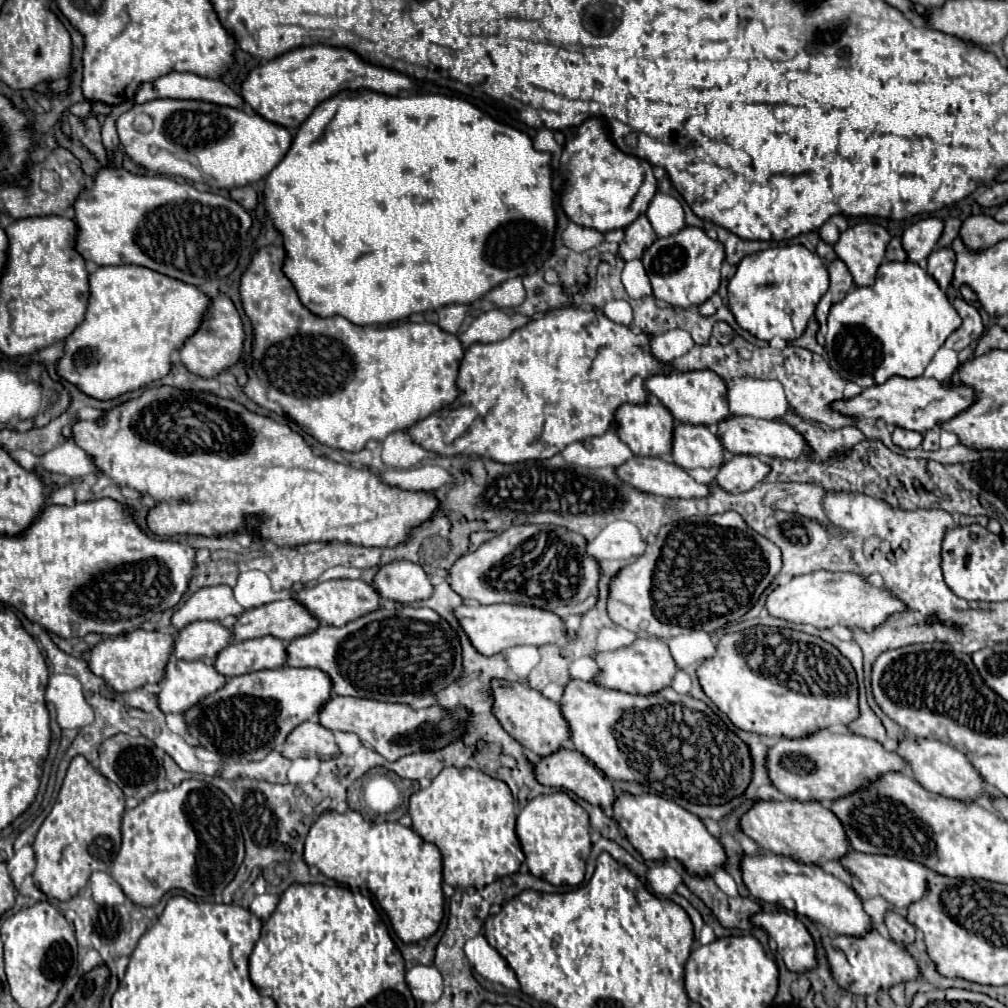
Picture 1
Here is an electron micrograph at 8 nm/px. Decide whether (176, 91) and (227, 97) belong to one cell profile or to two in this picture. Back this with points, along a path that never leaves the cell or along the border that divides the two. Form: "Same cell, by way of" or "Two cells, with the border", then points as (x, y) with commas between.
Same cell, by way of (202, 88)

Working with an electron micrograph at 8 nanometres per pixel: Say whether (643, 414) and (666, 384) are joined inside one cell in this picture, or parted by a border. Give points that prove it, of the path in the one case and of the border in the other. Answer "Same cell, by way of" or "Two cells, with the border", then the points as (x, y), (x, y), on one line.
Two cells, with the border (653, 400), (660, 402), (660, 404), (663, 404), (667, 408), (667, 411), (671, 413), (675, 421)

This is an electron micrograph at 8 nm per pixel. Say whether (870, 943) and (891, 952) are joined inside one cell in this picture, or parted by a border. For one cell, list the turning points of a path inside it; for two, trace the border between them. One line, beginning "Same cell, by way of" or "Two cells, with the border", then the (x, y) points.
Same cell, by way of (879, 954)

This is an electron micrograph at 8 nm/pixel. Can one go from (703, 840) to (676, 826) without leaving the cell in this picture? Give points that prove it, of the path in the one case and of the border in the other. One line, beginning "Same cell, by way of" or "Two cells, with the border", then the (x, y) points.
Same cell, by way of (689, 840)

